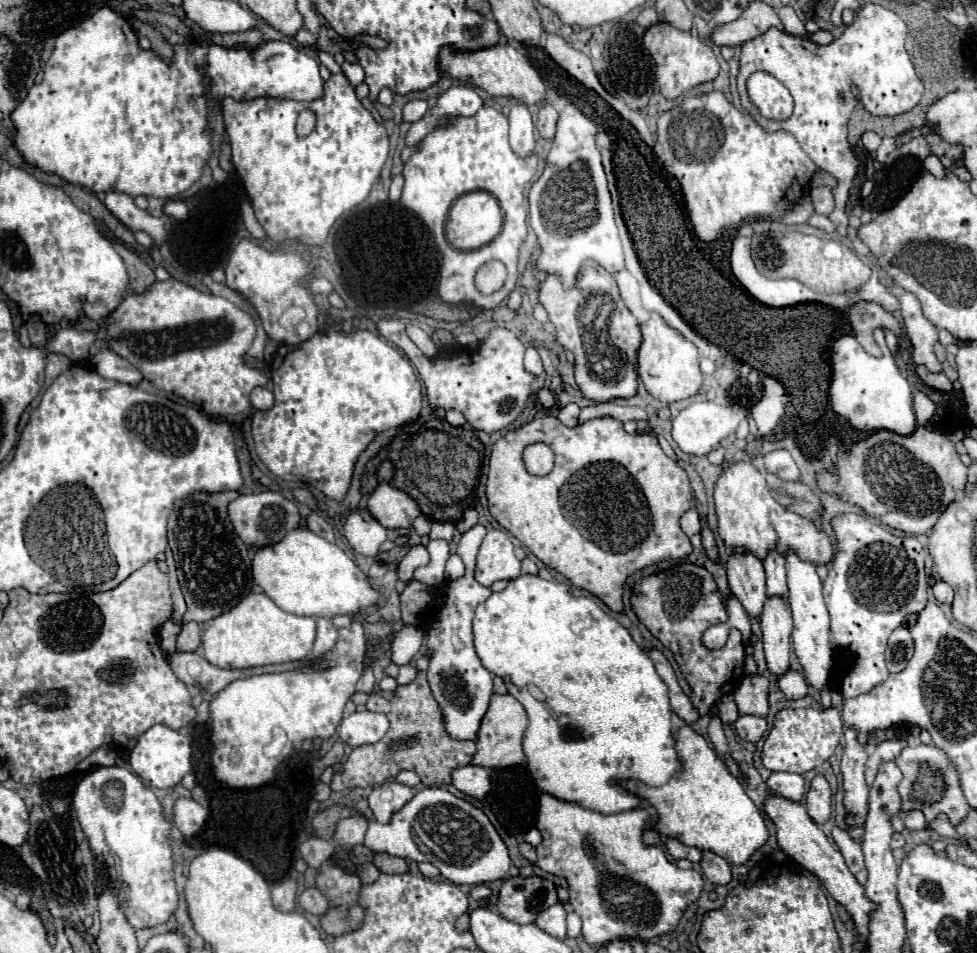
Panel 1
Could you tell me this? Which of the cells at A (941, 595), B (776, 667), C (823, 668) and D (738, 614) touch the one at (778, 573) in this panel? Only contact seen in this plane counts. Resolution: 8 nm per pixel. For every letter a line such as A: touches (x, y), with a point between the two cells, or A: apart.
A: apart
B: touches (777, 595)
C: touches (786, 577)
D: apart

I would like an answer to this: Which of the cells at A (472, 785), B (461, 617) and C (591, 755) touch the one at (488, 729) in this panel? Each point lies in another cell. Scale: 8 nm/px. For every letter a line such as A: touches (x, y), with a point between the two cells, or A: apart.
A: touches (479, 765)
B: touches (483, 716)
C: touches (527, 724)

